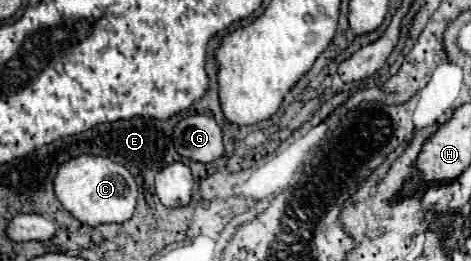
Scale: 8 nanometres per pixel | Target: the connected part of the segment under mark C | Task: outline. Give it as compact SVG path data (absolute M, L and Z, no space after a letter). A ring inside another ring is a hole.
M82 154L62 164L54 178L54 192L60 204L76 220L88 226L128 222L134 216L134 208L138 204L138 186L134 176L122 164L116 164L104 156Z

